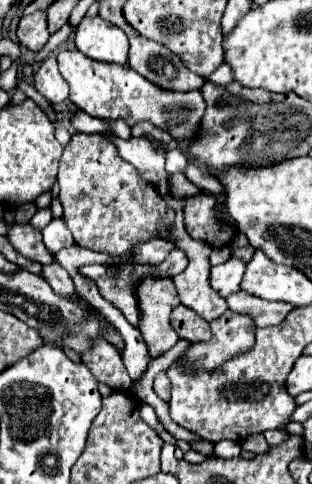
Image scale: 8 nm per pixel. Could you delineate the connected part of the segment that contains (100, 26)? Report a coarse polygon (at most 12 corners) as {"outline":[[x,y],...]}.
{"outline":[[99,16],[81,20],[77,50],[129,66],[125,32]]}

